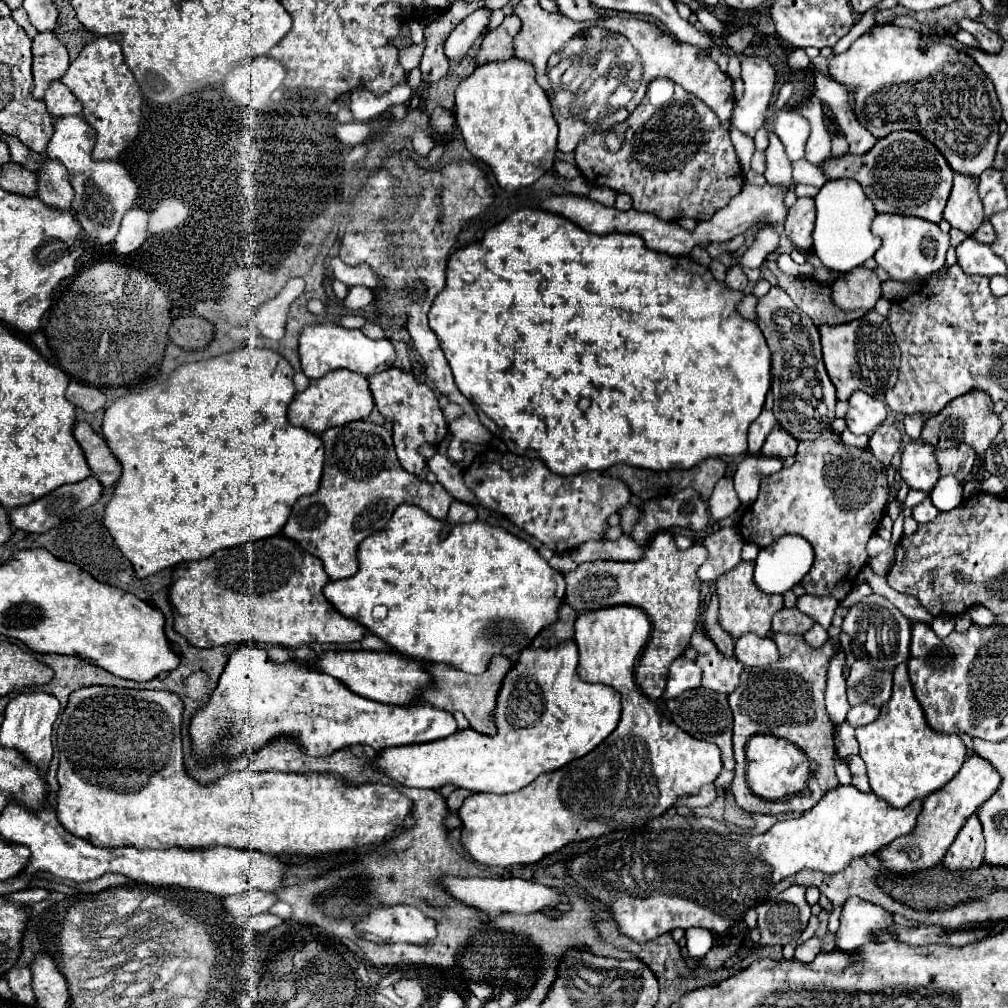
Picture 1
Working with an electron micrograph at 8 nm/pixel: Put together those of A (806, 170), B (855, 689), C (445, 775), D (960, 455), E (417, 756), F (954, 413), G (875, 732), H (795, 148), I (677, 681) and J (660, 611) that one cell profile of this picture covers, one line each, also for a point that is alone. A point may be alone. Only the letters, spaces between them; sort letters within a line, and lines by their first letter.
A
B
C E
D
F
G
H
I
J

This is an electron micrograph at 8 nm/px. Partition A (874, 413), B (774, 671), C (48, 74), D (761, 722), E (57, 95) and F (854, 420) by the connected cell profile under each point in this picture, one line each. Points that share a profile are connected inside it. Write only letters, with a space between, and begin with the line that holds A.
A F
B D
C
E

